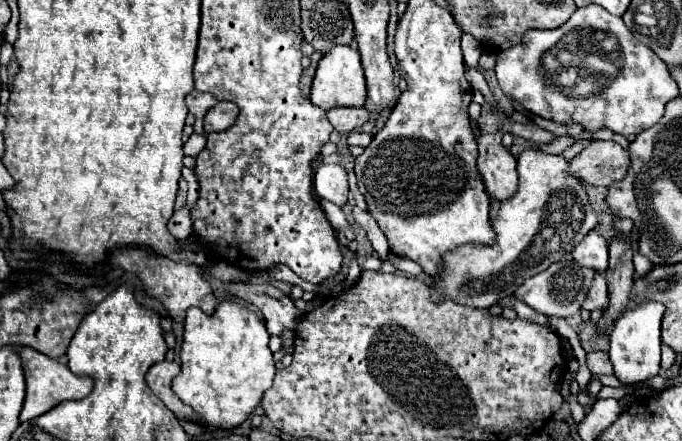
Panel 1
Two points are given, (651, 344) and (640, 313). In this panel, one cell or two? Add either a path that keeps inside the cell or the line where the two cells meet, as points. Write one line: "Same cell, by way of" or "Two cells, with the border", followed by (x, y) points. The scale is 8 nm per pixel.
Same cell, by way of (642, 329)

